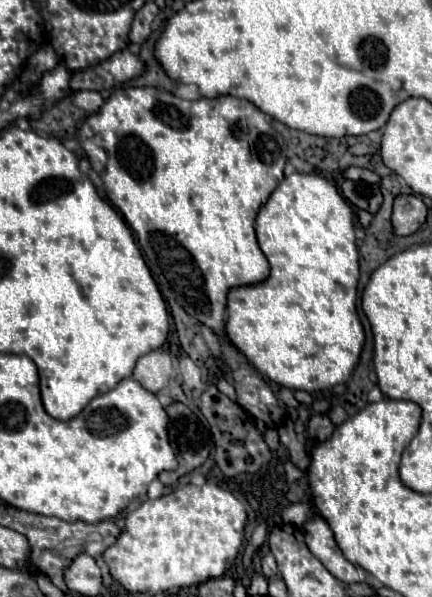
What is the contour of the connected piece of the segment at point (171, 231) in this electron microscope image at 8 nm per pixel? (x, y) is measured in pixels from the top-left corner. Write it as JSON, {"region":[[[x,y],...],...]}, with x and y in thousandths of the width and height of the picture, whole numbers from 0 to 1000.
{"region":[[[278,146],[176,219],[213,283],[241,303],[250,333],[315,387],[338,444],[375,494],[403,501],[454,541],[481,544],[505,561],[519,561],[528,484],[588,477],[625,457],[593,404],[588,367],[602,343],[616,340],[657,296],[662,236],[639,216],[630,226],[630,216],[606,186],[579,169],[537,159],[431,169],[361,146]]]}

